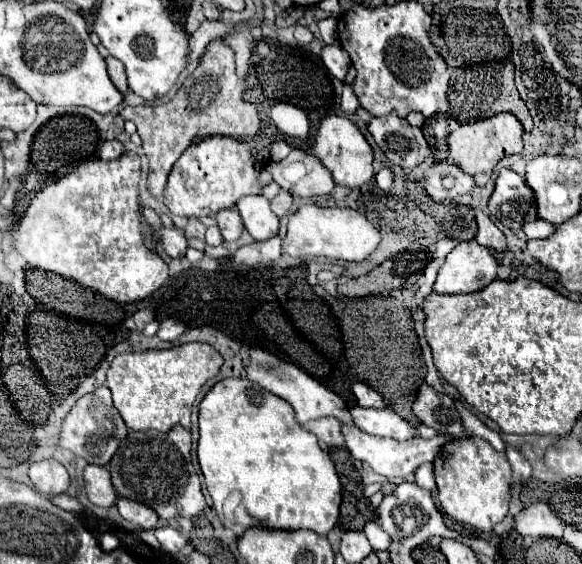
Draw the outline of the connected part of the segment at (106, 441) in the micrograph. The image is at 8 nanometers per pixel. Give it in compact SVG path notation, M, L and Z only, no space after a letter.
M99 387L93 393L83 395L69 411L69 415L63 421L59 445L73 451L87 463L107 465L125 437L127 437L127 425L111 401L111 391L107 387Z

